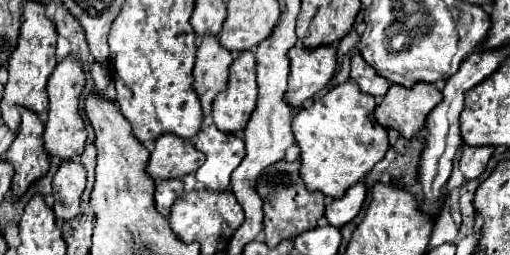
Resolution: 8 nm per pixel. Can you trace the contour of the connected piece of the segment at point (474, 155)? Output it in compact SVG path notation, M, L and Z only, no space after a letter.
M468 146L468 148L464 148L462 158L460 158L460 170L462 170L464 178L466 180L478 178L484 172L492 152L494 152L494 146L480 146L480 148Z

